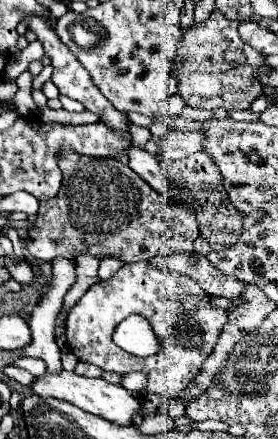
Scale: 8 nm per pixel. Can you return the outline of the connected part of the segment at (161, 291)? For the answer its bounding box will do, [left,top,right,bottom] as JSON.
[66,262,226,396]

